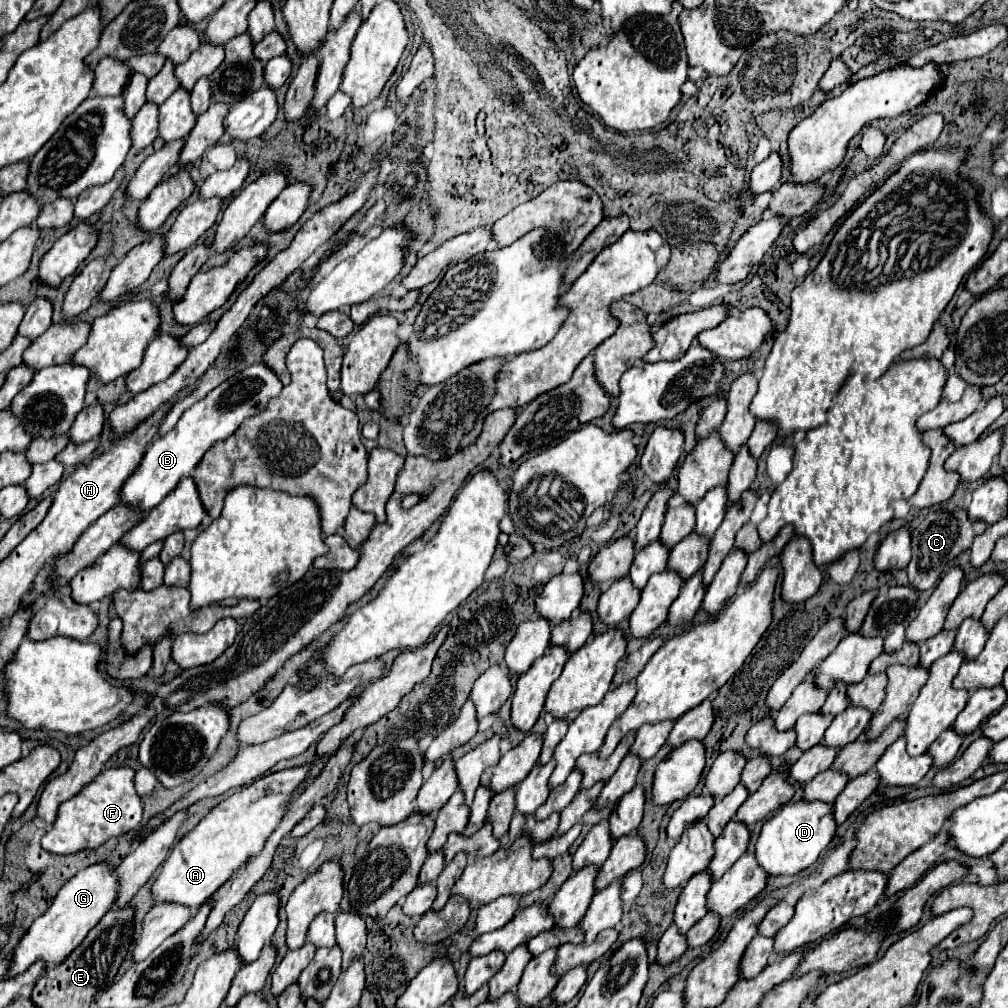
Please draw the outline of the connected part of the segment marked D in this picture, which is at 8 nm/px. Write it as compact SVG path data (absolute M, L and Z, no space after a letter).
M796 802L786 804L778 814L764 822L762 832L756 840L756 862L768 876L798 874L812 866L820 852L830 844L836 832L836 822L832 818L832 804L824 802Z

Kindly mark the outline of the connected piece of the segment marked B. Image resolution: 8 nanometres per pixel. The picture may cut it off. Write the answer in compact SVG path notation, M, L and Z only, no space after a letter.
M264 362L242 368L236 376L232 376L232 380L226 380L224 384L214 388L204 400L188 408L166 436L152 440L140 466L122 486L124 500L144 512L158 506L182 478L194 472L196 464L200 464L212 444L232 436L232 432L236 432L236 428L240 428L244 420L256 416L256 412L262 412L268 406L268 400L276 398L282 388L284 386L280 384L276 372L272 372L272 368L268 368Z

